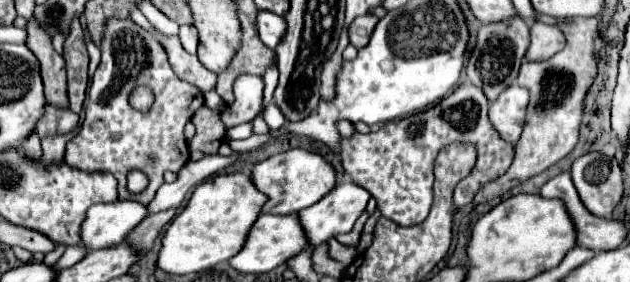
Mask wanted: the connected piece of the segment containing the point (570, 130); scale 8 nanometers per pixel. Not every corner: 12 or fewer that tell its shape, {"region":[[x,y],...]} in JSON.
{"region":[[595,18],[559,22],[565,48],[523,62],[531,92],[509,170],[473,204],[545,172],[577,144],[595,76]]}

